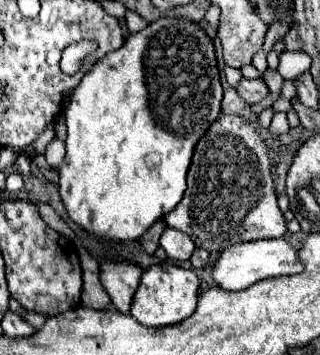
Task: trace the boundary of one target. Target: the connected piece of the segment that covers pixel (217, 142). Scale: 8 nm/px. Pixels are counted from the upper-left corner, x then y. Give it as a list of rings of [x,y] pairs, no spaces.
[[[220,113],[196,143],[188,169],[188,187],[182,201],[164,215],[166,225],[188,233],[196,247],[210,253],[220,253],[244,241],[282,237],[286,221],[276,203],[270,167],[270,149],[256,127],[242,115]]]

